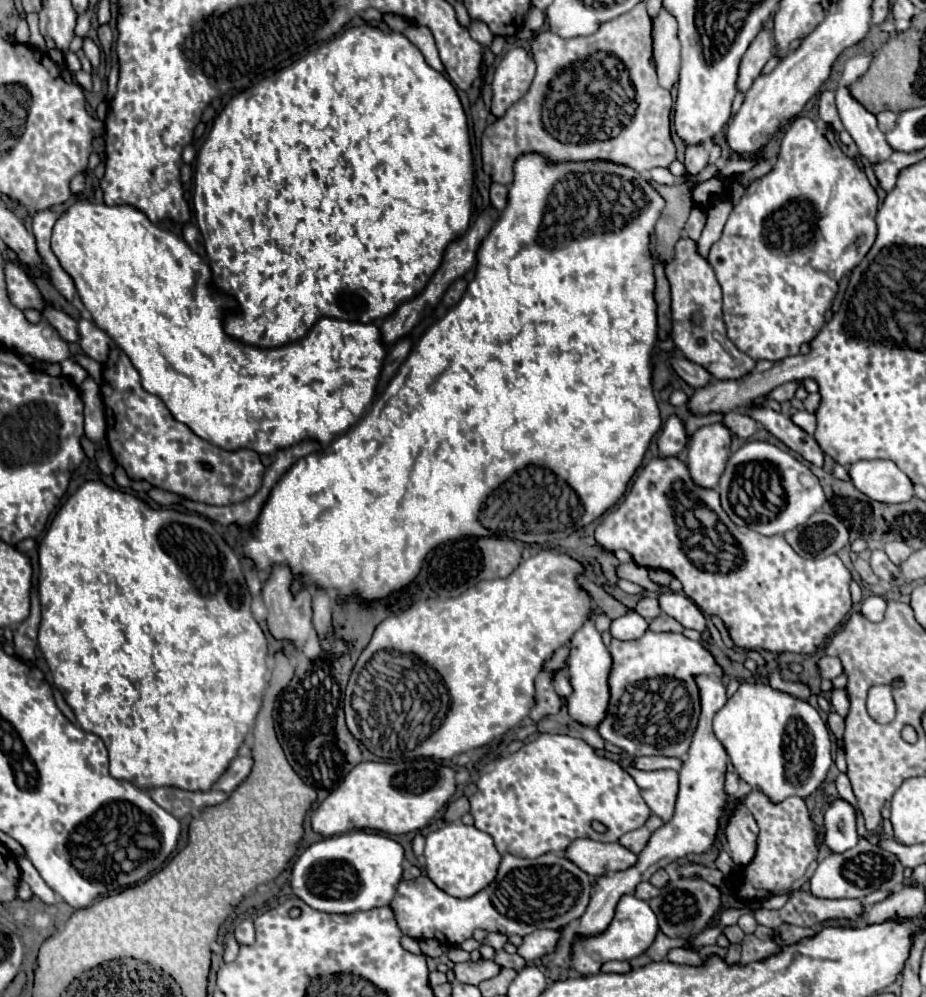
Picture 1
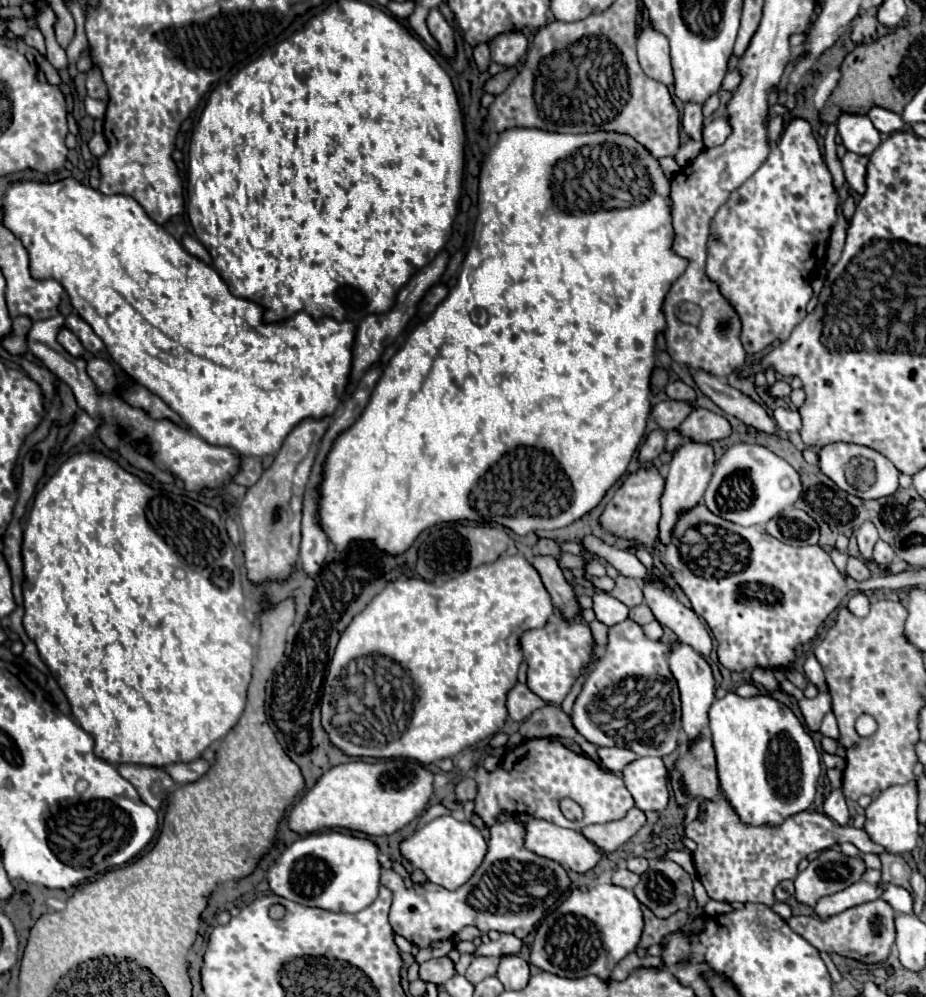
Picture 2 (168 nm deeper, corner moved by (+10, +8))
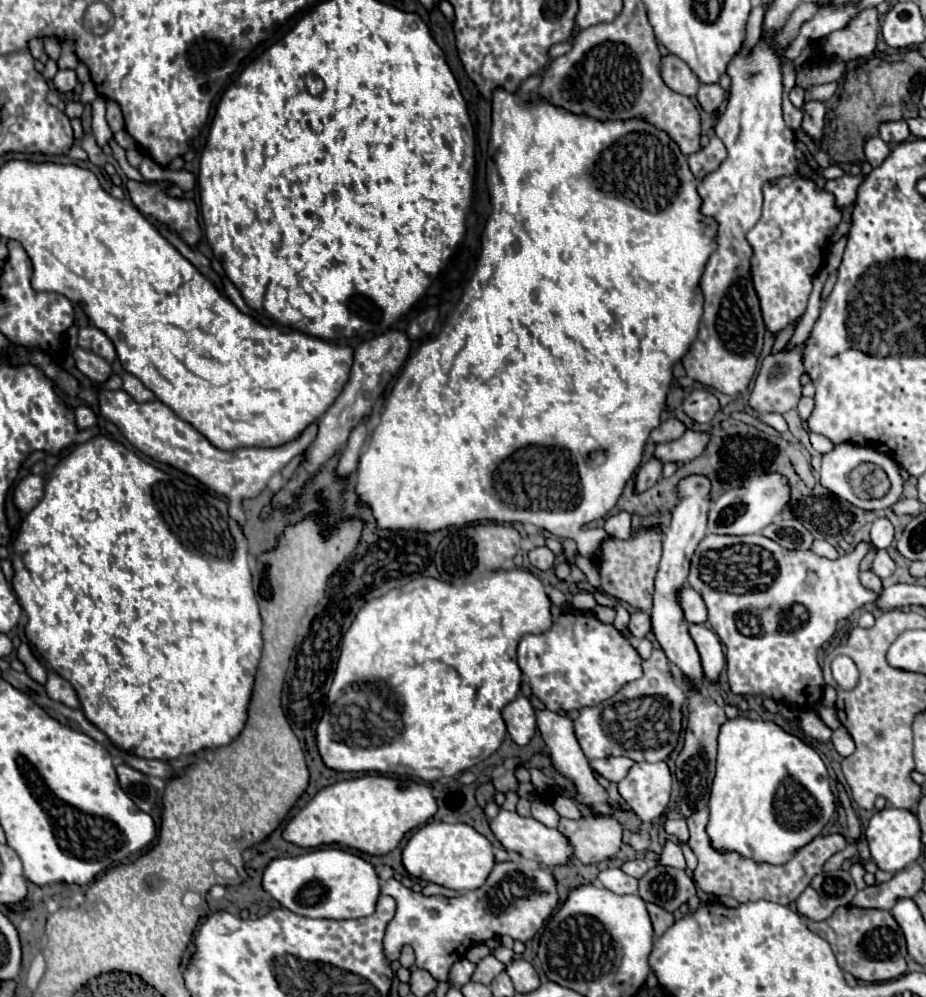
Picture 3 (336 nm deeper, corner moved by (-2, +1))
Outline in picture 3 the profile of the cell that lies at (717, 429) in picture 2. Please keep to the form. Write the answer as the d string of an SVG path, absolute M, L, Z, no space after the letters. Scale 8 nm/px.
M686 431L680 439L670 441L670 443L662 443L656 445L654 455L660 463L688 463L694 457L698 457L700 453L704 453L708 445L708 435L706 433L696 433L696 431Z

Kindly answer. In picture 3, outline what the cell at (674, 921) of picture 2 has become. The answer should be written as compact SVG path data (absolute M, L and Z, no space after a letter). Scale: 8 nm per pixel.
M648 903L648 913L650 913L650 917L652 917L652 925L654 925L656 937L660 937L660 935L674 923L674 917L672 917L666 909L660 909L658 905Z

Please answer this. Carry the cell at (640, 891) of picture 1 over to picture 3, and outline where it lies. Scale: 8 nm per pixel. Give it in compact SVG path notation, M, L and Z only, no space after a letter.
M606 869L606 871L600 871L598 873L598 881L610 889L612 893L636 893L638 891L638 879L626 875L624 871L620 869Z

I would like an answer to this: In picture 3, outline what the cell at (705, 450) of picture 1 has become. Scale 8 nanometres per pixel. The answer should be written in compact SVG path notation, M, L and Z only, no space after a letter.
M702 475L686 477L680 481L678 493L680 493L680 501L674 507L672 523L664 535L664 553L662 553L660 567L656 573L654 601L652 601L650 617L652 617L652 633L656 635L666 657L692 681L692 687L700 687L702 663L700 663L698 649L696 649L696 645L688 633L688 621L686 621L682 607L678 603L678 595L680 595L680 589L686 585L686 577L688 577L688 569L690 569L690 557L692 557L694 549L698 547L698 543L706 535L706 515L708 515L708 507L710 507L710 499L708 499L710 481Z

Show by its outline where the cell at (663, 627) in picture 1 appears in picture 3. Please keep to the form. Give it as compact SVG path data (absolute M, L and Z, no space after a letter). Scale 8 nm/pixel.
M632 611L630 613L630 623L628 623L628 631L634 635L634 637L644 637L646 633L650 633L650 613L646 611Z

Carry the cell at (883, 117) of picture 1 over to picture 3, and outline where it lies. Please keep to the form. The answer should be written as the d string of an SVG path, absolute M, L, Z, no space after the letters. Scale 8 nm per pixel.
M888 121L888 123L880 125L880 137L888 145L898 145L910 137L910 129L908 129L906 121Z

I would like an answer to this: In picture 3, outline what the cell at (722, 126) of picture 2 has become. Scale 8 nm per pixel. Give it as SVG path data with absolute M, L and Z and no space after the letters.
M714 135L710 137L710 145L692 153L688 157L688 165L690 165L690 171L694 173L694 177L698 181L702 181L702 177L706 177L708 173L716 171L718 165L726 159L726 147L724 143Z

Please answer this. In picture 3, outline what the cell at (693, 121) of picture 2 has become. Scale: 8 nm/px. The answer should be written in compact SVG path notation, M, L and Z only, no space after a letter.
M716 83L716 85L700 85L700 89L698 89L698 101L700 101L700 105L704 107L704 111L708 111L708 113L714 113L718 107L720 107L720 103L724 101L724 97L726 97L726 91Z

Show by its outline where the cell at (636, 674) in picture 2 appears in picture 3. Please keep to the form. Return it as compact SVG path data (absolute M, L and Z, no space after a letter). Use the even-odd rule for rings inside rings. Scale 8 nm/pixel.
M656 649L652 651L652 657L648 661L642 663L644 667L644 675L642 679L638 681L630 681L628 685L624 685L612 699L606 699L602 701L600 705L596 707L584 707L580 709L580 717L574 721L574 733L576 733L576 739L580 743L580 749L584 751L584 755L588 759L596 759L596 757L628 757L632 761L650 761L650 763L656 763L656 761L664 761L672 749L676 747L676 741L678 741L678 735L680 735L680 709L686 701L686 695L684 695L684 689L680 689L680 685L672 679L672 669L668 665L668 659L664 655L662 649ZM648 737L654 737L656 743L648 743ZM642 743L648 743L646 747L642 747Z

